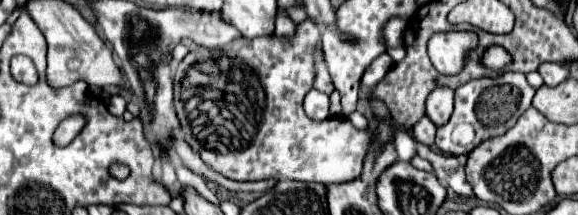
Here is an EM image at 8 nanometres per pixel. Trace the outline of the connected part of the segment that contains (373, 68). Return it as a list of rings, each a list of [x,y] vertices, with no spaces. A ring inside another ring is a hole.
[[[381,53],[377,59],[371,61],[371,65],[365,69],[363,79],[361,79],[361,89],[373,89],[377,85],[377,81],[381,81],[385,77],[385,73],[393,67],[393,59],[387,53]]]

